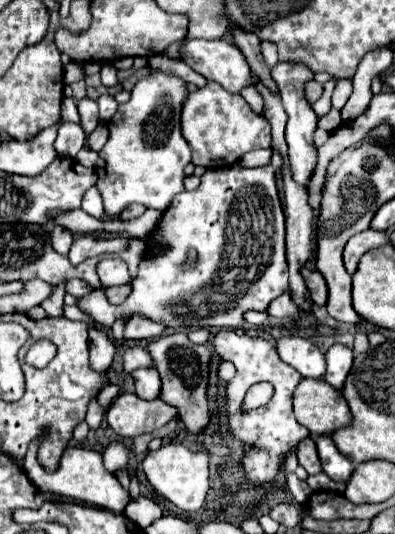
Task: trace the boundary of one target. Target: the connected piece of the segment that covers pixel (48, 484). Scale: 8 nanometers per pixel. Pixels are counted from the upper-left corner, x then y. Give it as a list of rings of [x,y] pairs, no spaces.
[[[69,446],[65,448],[65,454],[61,458],[61,466],[57,472],[53,474],[47,474],[41,464],[37,462],[37,452],[31,448],[23,460],[23,468],[25,468],[25,474],[29,476],[29,480],[43,492],[49,492],[51,496],[61,496],[61,498],[67,498],[71,502],[81,502],[81,504],[87,504],[87,506],[99,506],[99,508],[105,508],[105,510],[113,510],[113,512],[123,512],[125,506],[129,504],[129,492],[119,484],[119,480],[107,472],[103,468],[103,460],[101,460],[101,454],[99,452],[93,452],[93,450],[85,450],[85,448],[75,448],[75,446]]]

